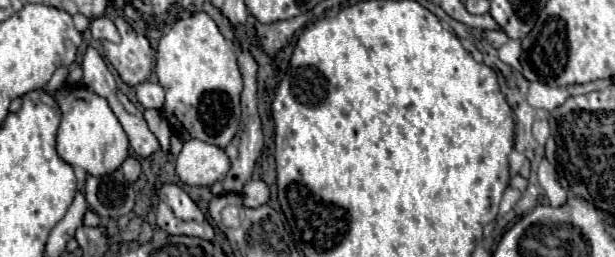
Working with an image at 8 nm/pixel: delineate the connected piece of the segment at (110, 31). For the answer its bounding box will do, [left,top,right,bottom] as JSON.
[91,16,119,40]

